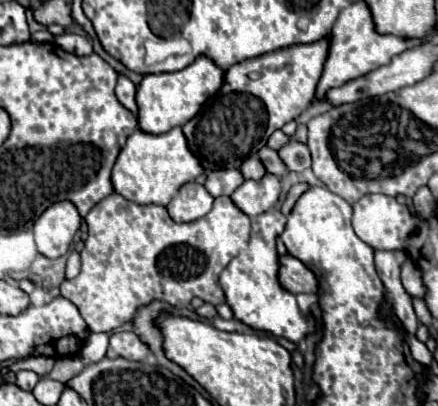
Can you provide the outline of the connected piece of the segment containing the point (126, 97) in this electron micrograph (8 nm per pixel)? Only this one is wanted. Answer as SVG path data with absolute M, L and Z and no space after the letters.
M118 75L118 83L116 83L116 97L118 101L130 109L132 113L138 111L136 107L136 101L134 101L134 95L136 95L136 85L126 77L126 75Z

